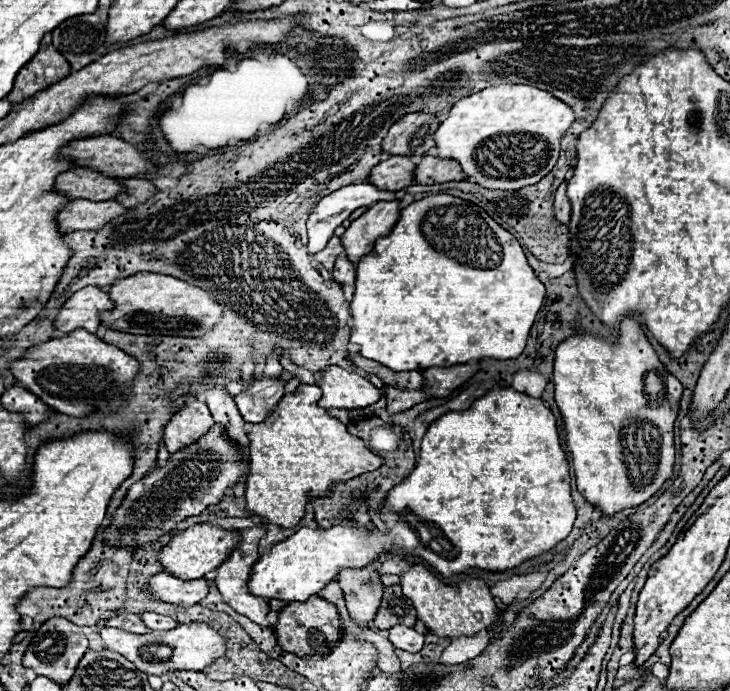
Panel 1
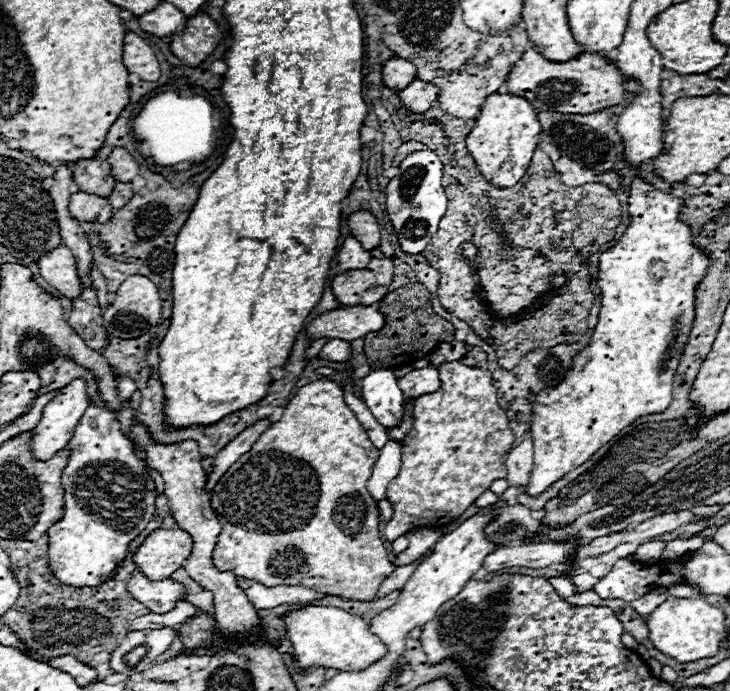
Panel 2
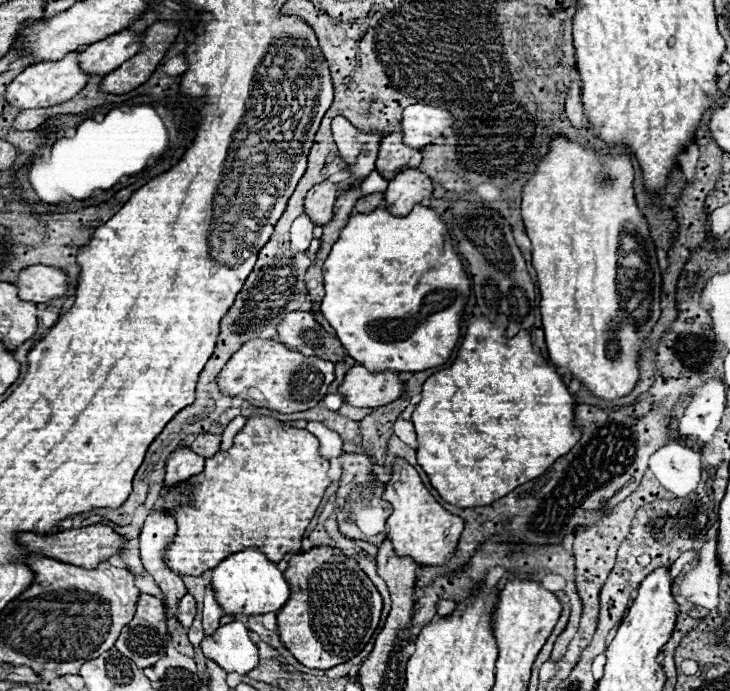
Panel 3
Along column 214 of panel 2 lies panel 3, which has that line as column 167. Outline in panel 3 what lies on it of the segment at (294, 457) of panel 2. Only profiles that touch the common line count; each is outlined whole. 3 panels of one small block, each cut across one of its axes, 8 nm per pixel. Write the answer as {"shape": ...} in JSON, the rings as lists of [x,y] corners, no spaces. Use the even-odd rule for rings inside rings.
{"shape":[[[250,416],[246,426],[234,436],[234,444],[230,450],[220,450],[216,456],[206,458],[204,470],[198,476],[192,476],[190,480],[184,480],[182,484],[176,484],[174,488],[170,486],[162,486],[160,490],[160,498],[156,502],[156,508],[160,508],[160,500],[162,500],[162,508],[166,512],[170,512],[178,524],[178,532],[170,544],[170,548],[166,550],[166,566],[172,572],[178,572],[180,576],[202,576],[204,572],[212,570],[216,564],[220,564],[220,560],[224,560],[226,556],[230,556],[232,552],[242,552],[242,548],[258,548],[260,552],[266,552],[266,556],[270,556],[270,560],[280,562],[288,552],[292,550],[300,550],[300,542],[304,536],[306,526],[310,524],[312,516],[316,514],[316,508],[320,506],[320,500],[324,496],[324,490],[330,486],[330,478],[328,478],[328,460],[324,460],[318,454],[318,440],[308,432],[308,430],[300,430],[300,428],[284,428],[278,420],[270,418],[270,416]]]}

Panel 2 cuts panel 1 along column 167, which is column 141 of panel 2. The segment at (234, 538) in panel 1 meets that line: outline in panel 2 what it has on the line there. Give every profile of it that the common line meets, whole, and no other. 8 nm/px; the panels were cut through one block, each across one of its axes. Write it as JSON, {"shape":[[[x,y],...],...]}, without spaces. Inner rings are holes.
{"shape":[[[154,530],[136,550],[136,566],[152,580],[170,578],[182,568],[192,552],[192,536],[186,530]]]}

